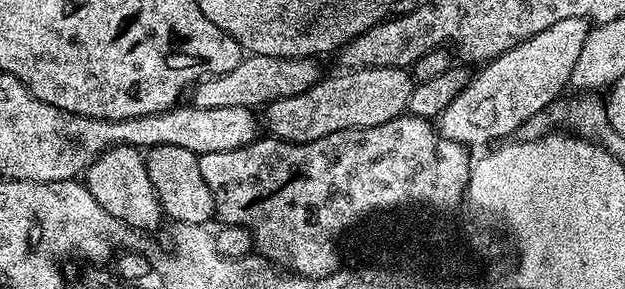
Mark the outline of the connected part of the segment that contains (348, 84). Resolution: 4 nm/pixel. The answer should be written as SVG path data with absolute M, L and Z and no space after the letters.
M357 68L354 70L340 71L340 76L331 76L328 78L320 78L314 86L309 90L305 90L301 94L297 94L293 98L281 98L273 100L266 105L265 113L267 112L267 124L265 120L265 128L267 128L272 137L277 140L288 140L294 144L308 144L317 138L325 138L329 134L337 134L341 130L349 130L350 128L368 128L369 126L381 126L381 122L389 122L393 118L404 115L407 112L407 103L409 102L409 94L413 87L412 73L406 68Z

